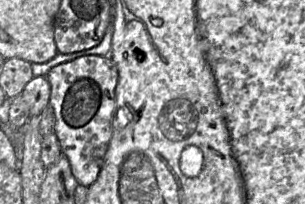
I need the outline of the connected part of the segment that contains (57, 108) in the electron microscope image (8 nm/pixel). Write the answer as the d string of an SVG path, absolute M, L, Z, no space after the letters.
M86 55L56 65L48 72L46 78L51 86L49 104L53 107L56 117L54 132L62 154L68 158L78 184L89 187L100 173L112 137L112 120L116 104L115 89L118 82L117 67L110 56Z

